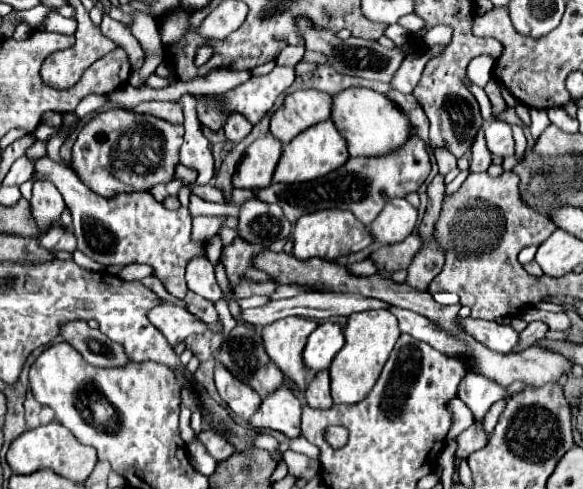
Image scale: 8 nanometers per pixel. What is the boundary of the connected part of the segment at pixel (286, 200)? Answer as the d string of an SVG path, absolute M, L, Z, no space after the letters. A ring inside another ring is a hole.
M412 137L408 145L402 147L398 153L394 151L390 155L370 157L370 159L350 157L344 163L344 167L320 179L306 183L272 183L268 187L252 189L252 191L260 201L280 205L284 215L290 219L290 223L296 223L306 213L314 213L330 207L342 207L342 209L350 209L362 223L370 225L390 199L406 197L408 193L418 191L418 187L428 179L430 169L432 163L430 163L428 147L420 137Z

